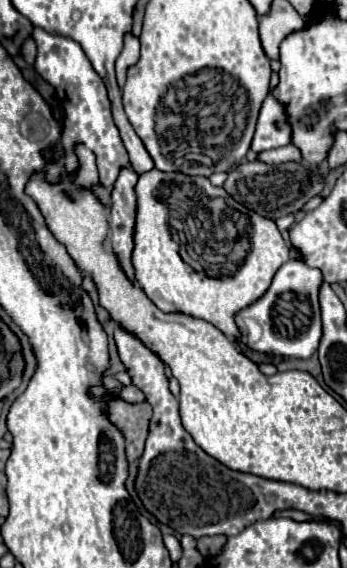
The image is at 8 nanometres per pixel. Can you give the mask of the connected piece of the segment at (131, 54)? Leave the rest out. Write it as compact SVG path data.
M127 33L127 35L125 35L123 51L121 51L121 55L117 57L117 63L115 63L119 87L125 85L125 73L127 73L127 67L135 65L137 61L139 61L139 39L137 39L133 33Z

